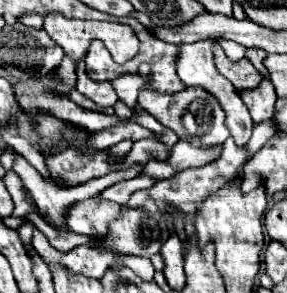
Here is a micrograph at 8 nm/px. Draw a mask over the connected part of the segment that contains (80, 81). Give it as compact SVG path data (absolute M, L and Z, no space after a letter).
M82 57L78 63L77 74L77 90L81 90L83 96L87 96L89 100L93 100L99 106L113 106L117 102L117 94L111 82L97 82L91 80L85 72L85 57Z

